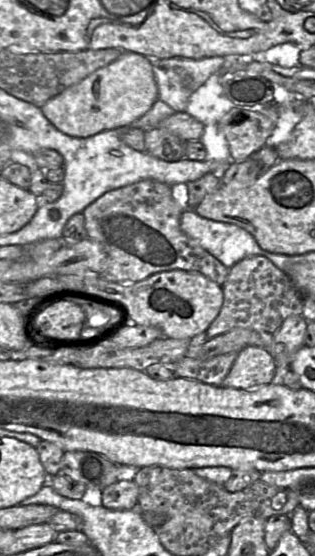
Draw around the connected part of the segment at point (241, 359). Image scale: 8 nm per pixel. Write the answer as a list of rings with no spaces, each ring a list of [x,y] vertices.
[[[248,345],[238,351],[237,358],[222,385],[250,389],[275,381],[278,381],[278,368],[269,350]]]

